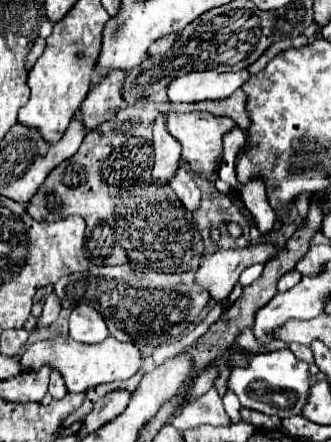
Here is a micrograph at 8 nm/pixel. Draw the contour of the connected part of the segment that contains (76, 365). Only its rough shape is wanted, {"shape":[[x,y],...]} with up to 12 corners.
{"shape":[[69,336],[31,344],[23,372],[43,364],[69,392],[127,380],[141,368],[137,344],[107,336],[79,344]]}

